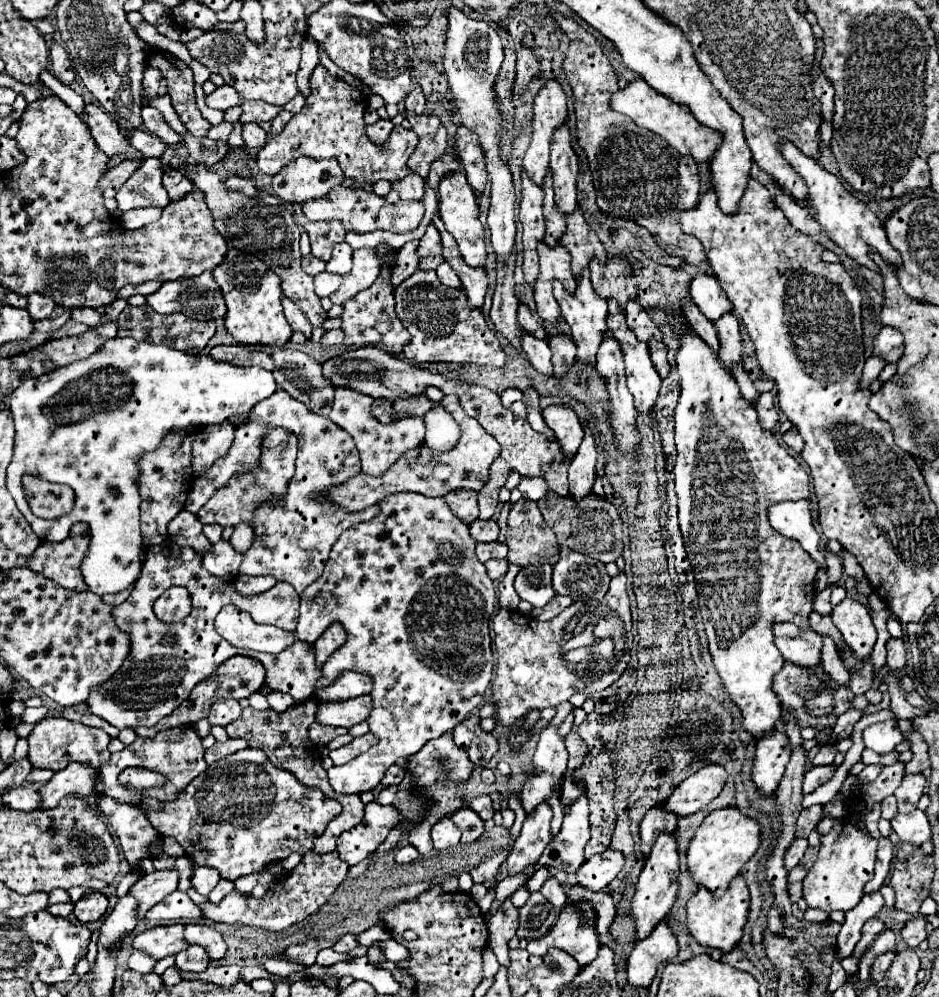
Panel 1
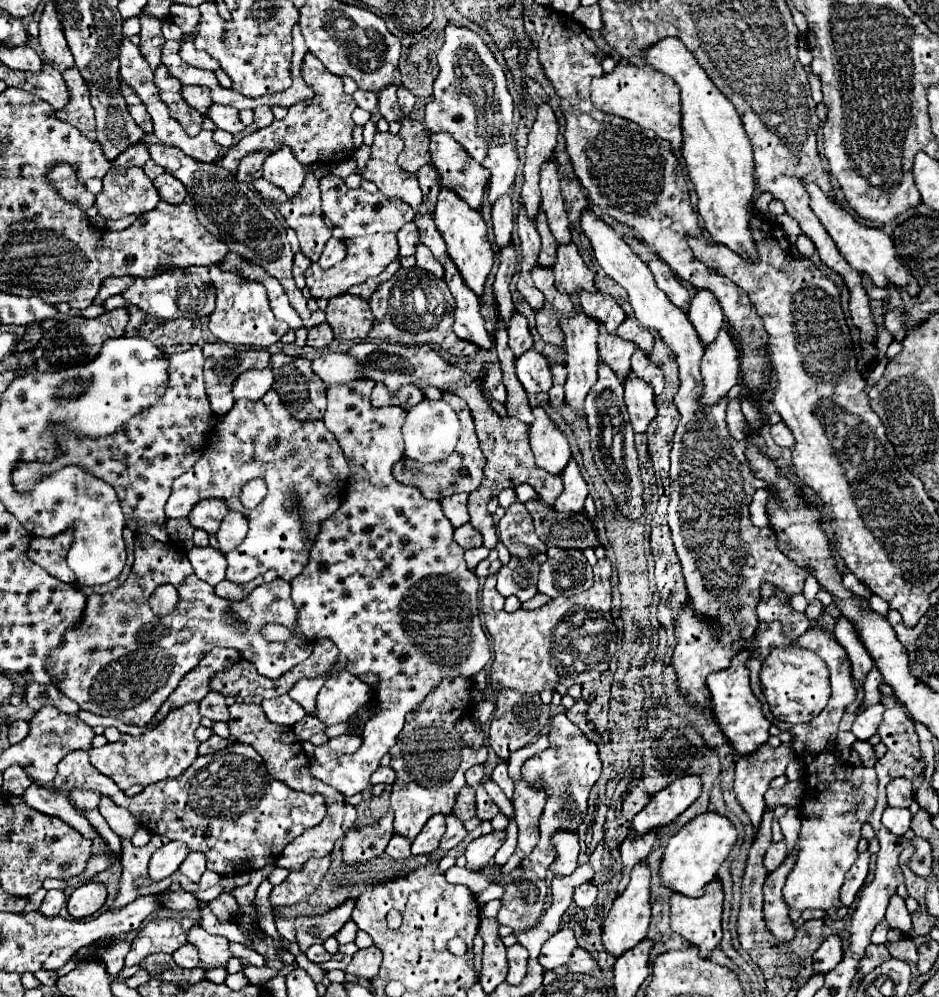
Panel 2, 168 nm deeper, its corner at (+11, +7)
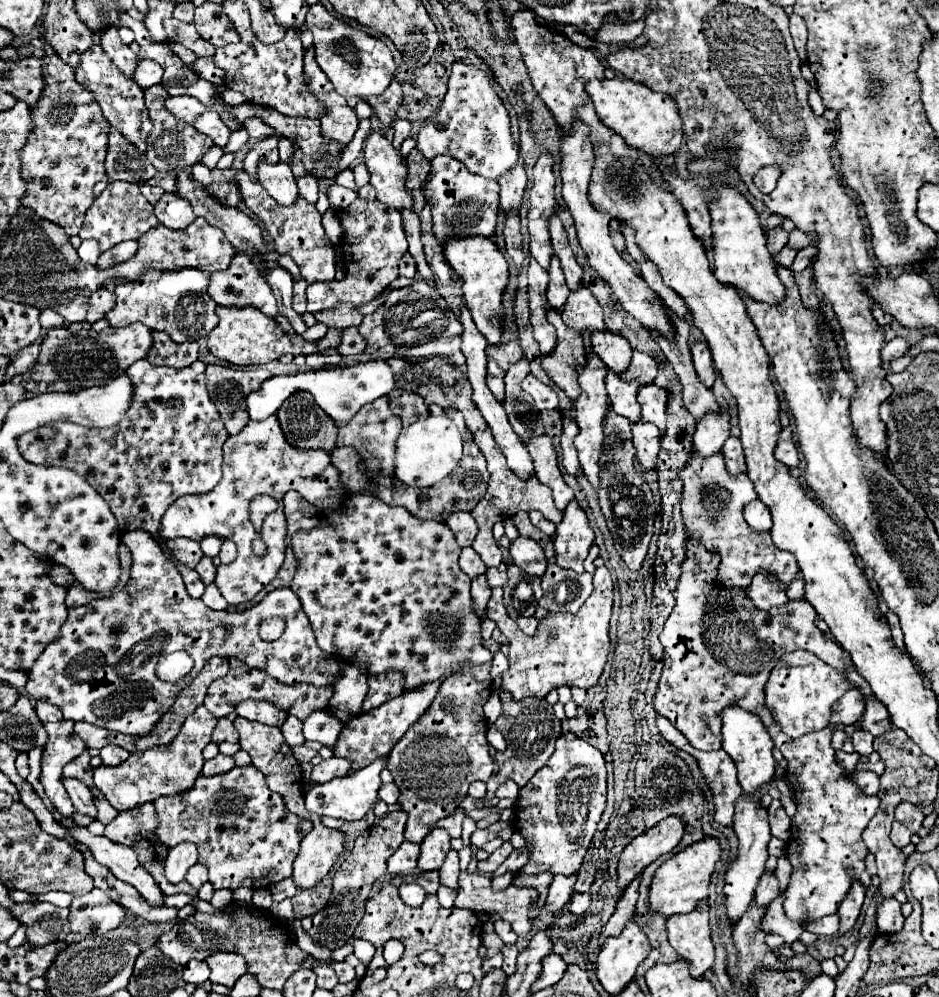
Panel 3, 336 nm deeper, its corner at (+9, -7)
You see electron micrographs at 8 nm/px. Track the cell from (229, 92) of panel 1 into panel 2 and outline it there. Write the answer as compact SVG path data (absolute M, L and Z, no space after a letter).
M182 86L182 98L186 98L188 104L200 114L206 114L206 110L212 106L210 90L204 86Z

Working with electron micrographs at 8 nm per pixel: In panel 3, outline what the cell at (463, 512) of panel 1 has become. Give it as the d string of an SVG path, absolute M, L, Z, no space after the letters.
M454 512L454 514L448 516L446 524L452 530L452 534L454 534L460 548L470 546L474 542L476 534L478 534L476 520L470 516L470 512Z

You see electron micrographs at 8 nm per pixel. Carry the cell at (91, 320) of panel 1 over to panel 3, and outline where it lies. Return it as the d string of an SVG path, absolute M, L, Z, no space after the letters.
M42 310L40 312L40 324L44 328L60 328L60 326L66 326L66 322L62 320L62 316L58 316L56 312L50 312L50 310Z

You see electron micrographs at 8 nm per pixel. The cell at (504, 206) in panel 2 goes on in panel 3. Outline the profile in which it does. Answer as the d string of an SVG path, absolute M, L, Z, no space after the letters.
M518 156L516 164L508 170L508 174L498 178L498 184L500 184L500 206L504 208L504 212L520 206L526 188L526 172L522 156Z

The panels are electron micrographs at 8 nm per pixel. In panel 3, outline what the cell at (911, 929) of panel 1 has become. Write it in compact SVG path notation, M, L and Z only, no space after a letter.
M886 898L878 906L878 932L898 932L904 924L904 916L900 912L900 902L896 898Z

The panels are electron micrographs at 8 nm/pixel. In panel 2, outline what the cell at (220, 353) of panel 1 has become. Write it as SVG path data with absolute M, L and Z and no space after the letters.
M204 344L204 378L206 392L216 416L226 414L234 406L232 382L236 374L250 368L266 368L270 362L268 350L238 350L232 344Z

